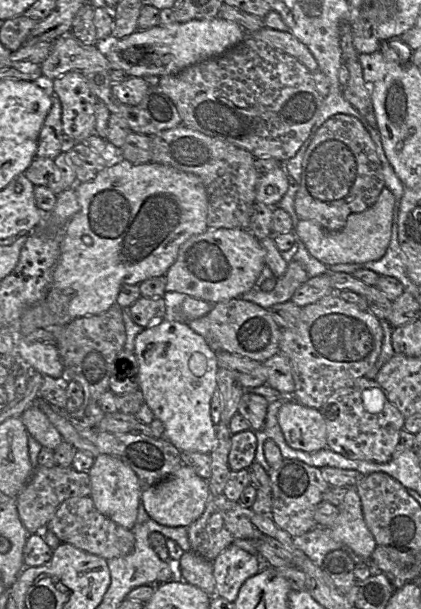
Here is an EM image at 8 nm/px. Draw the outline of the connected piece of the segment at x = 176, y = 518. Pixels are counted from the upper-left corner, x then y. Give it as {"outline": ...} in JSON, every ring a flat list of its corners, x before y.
{"outline":[[183,464,166,479,144,489,141,494,141,502,149,517,157,523,169,527,188,527,203,514,210,497,211,493,207,480]]}

